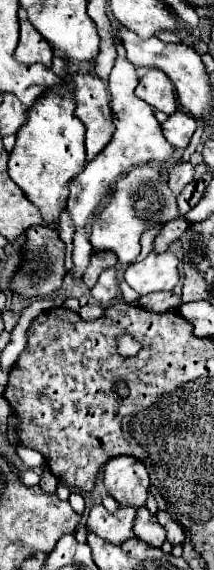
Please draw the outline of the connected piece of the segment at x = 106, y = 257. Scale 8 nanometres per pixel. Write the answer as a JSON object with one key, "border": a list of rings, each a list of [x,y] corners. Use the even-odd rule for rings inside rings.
{"border":[[[94,253],[90,259],[90,269],[86,269],[86,277],[82,279],[86,283],[88,289],[92,289],[98,281],[98,277],[106,271],[116,267],[118,257],[114,257],[114,253]]]}

